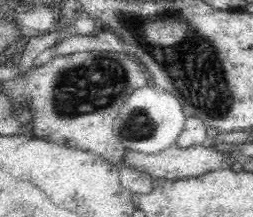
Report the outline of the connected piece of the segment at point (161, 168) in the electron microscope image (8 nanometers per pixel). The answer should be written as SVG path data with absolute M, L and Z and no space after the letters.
M176 144L157 154L143 154L130 149L123 150L122 165L143 171L153 180L186 179L219 168L219 164L235 164L237 159L227 159L223 153L207 144L179 148Z

